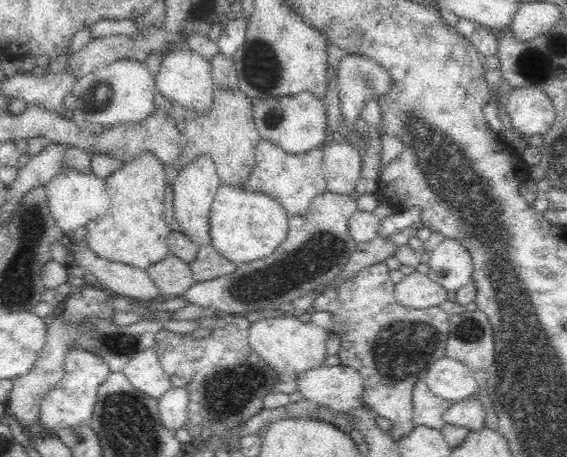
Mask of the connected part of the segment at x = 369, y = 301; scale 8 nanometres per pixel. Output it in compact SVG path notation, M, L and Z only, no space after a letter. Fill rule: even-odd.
M386 263L370 265L370 267L362 269L362 271L359 271L355 277L348 279L341 286L326 291L322 294L317 294L311 310L327 311L328 313L332 313L334 322L330 332L340 337L341 347L337 355L340 358L341 365L344 367L354 368L361 375L361 378L363 379L362 401L365 404L368 404L370 408L376 412L377 417L386 417L386 419L389 419L392 422L392 428L386 433L388 433L388 436L390 436L392 440L396 441L400 438L406 437L415 428L413 425L412 391L414 386L416 386L417 381L425 379L426 372L429 370L430 365L434 365L438 359L442 359L442 357L445 356L447 339L449 336L449 315L440 306L432 306L420 310L418 308L407 308L396 302L394 296L394 285L391 283L389 271L390 268L388 268Z

